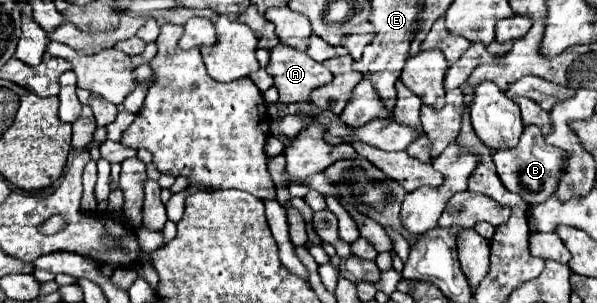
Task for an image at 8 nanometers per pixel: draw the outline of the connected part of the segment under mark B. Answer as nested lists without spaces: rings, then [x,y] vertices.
[[[526,126],[518,146],[508,150],[496,150],[492,158],[502,184],[510,192],[520,194],[528,204],[538,204],[546,200],[552,192],[556,192],[558,176],[562,174],[562,168],[566,164],[566,152],[562,152],[562,148],[546,144],[538,126]]]

